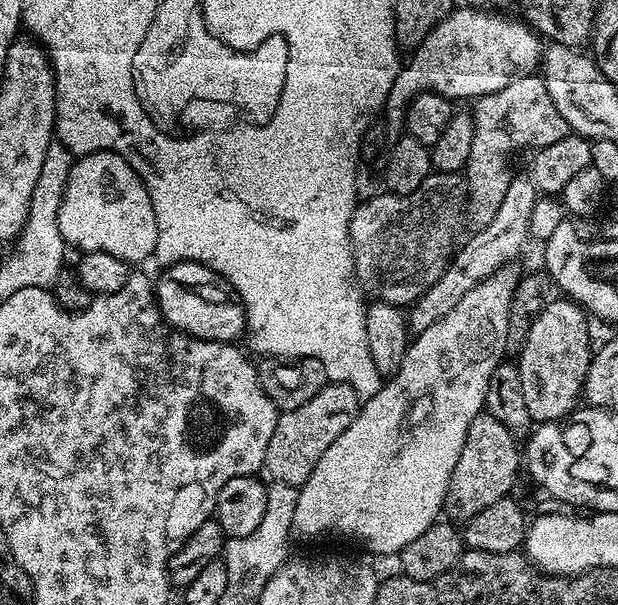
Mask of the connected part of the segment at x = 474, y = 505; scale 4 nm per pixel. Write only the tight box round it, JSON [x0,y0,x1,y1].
[444,413,523,521]

